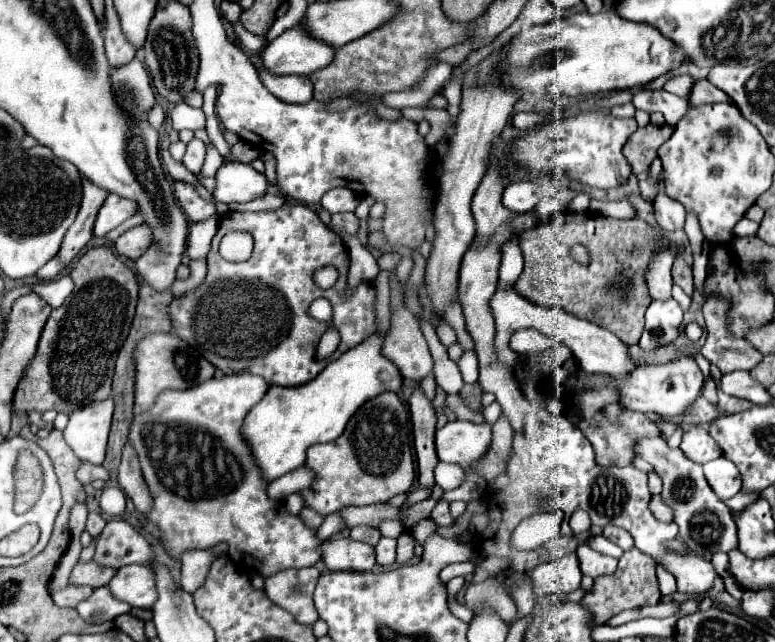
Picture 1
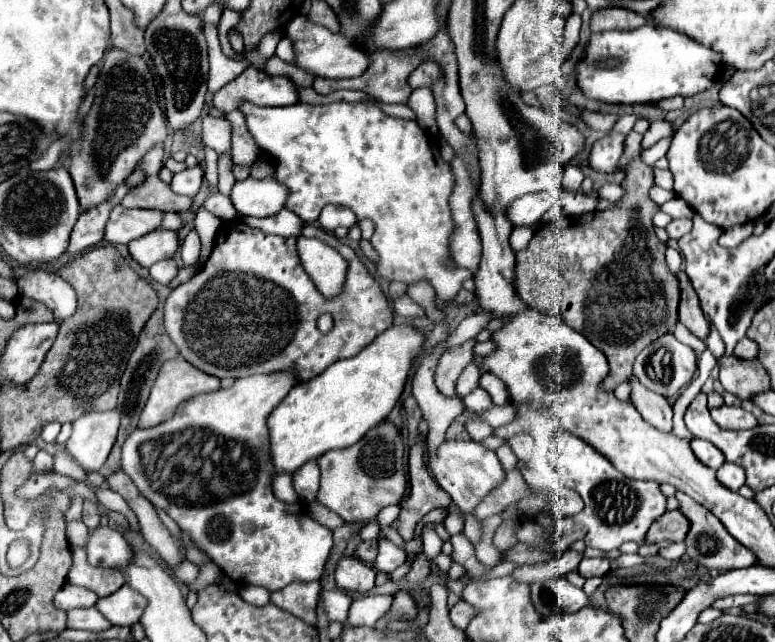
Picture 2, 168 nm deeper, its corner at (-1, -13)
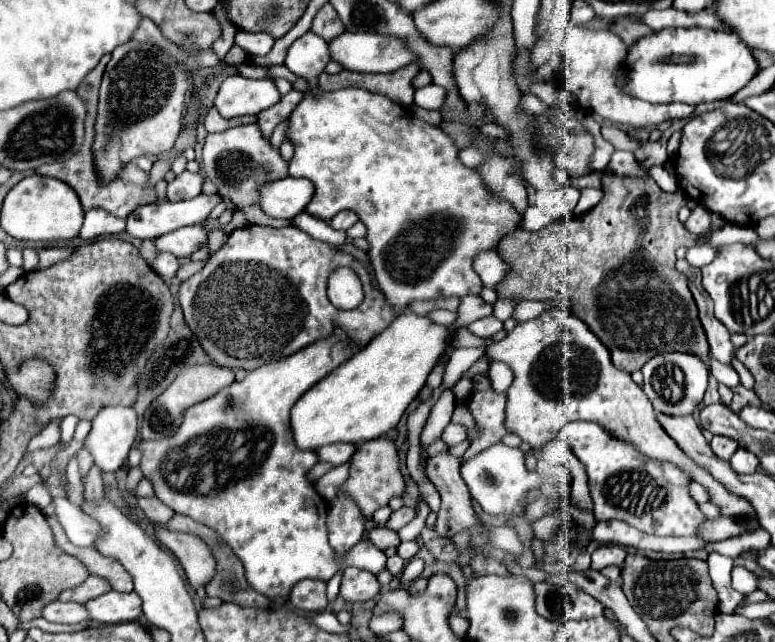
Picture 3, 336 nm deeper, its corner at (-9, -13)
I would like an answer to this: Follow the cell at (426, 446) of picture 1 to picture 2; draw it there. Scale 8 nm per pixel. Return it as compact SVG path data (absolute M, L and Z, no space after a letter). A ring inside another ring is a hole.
M418 441L409 452L408 477L410 495L400 503L400 515L396 519L398 533L404 541L414 537L414 529L422 517L438 507L448 507L452 499L440 489L434 479L430 477L424 457L424 443Z

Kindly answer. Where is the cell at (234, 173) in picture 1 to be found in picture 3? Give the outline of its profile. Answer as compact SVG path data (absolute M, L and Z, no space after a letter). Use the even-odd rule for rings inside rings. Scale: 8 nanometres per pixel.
M284 177L278 181L264 183L258 193L258 205L266 215L276 219L292 219L302 213L312 199L314 185L308 179Z

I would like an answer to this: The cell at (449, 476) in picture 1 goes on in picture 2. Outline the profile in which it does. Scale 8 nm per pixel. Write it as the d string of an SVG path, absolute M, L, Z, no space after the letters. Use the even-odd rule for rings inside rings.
M448 515L446 517L446 521L444 521L444 527L446 527L446 531L450 533L450 535L456 535L456 533L462 533L462 529L464 529L464 519L460 517L460 515Z

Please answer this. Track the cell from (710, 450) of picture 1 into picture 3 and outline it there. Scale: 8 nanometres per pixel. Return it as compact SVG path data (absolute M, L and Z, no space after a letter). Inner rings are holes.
M720 435L712 437L710 447L712 447L714 455L716 455L716 457L720 457L720 459L724 459L724 461L728 461L728 459L732 457L732 453L738 449L736 441L730 441L728 437L720 437Z

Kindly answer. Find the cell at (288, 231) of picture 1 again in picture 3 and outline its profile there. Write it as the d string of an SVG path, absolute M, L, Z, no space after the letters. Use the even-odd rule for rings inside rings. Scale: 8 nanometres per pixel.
M246 225L232 231L226 245L206 263L206 267L180 285L178 301L186 325L200 341L200 347L210 357L210 361L218 367L244 371L254 371L272 361L290 357L300 349L330 337L334 333L334 325L344 329L344 333L348 335L356 349L364 349L376 335L380 335L396 319L396 313L384 299L382 291L372 285L370 275L362 261L358 261L356 257L342 249L330 247L324 241L312 239L308 233L296 227L274 229ZM340 265L352 267L358 273L364 287L364 301L352 311L336 309L326 297L326 279L332 273L332 269Z

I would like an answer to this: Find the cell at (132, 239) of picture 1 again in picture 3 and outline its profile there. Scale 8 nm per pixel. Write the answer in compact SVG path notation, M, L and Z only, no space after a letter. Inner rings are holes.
M194 225L158 237L154 239L154 245L158 253L172 253L178 259L182 259L182 257L190 257L196 249L200 249L200 245L206 245L206 239L208 233L200 225Z

